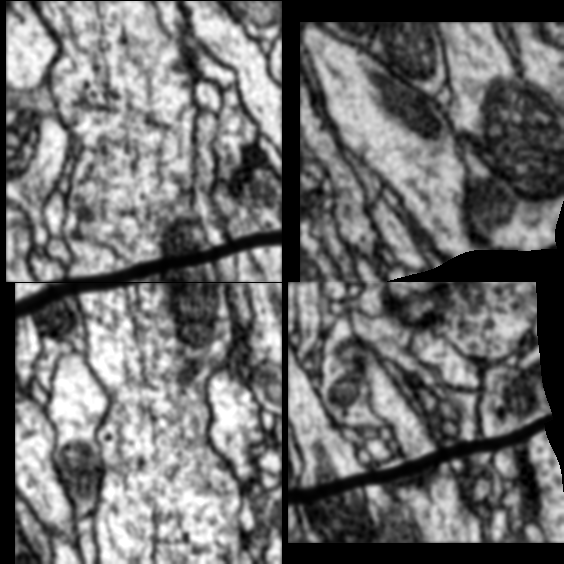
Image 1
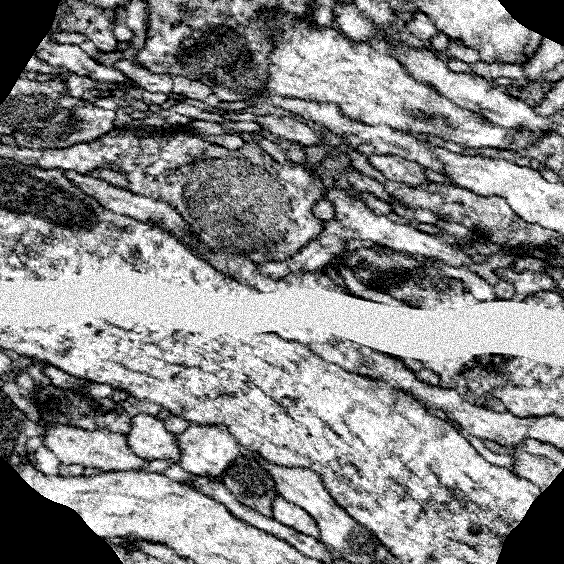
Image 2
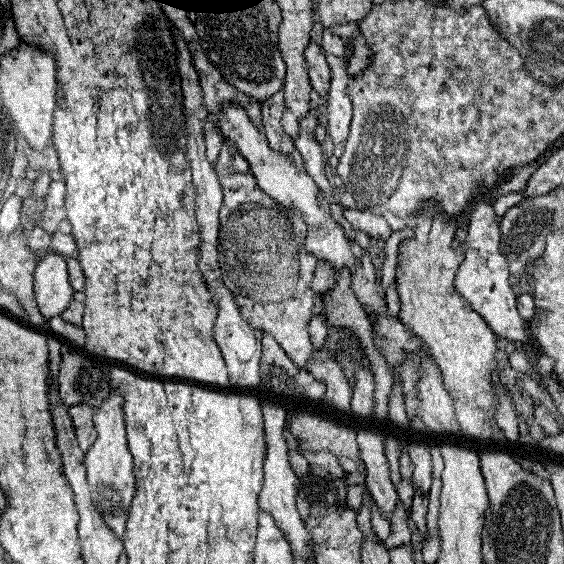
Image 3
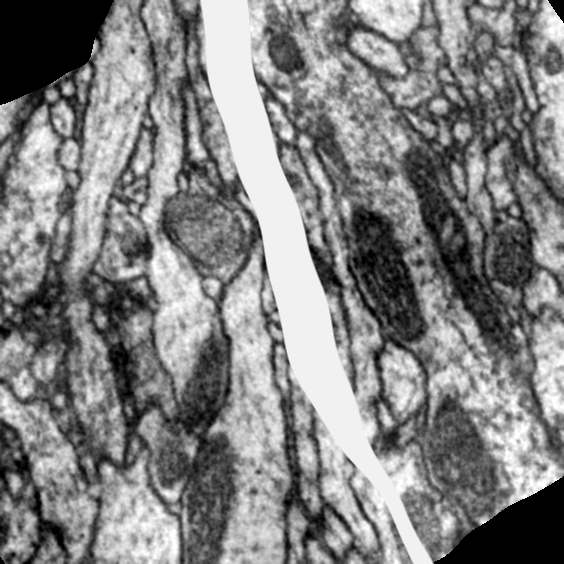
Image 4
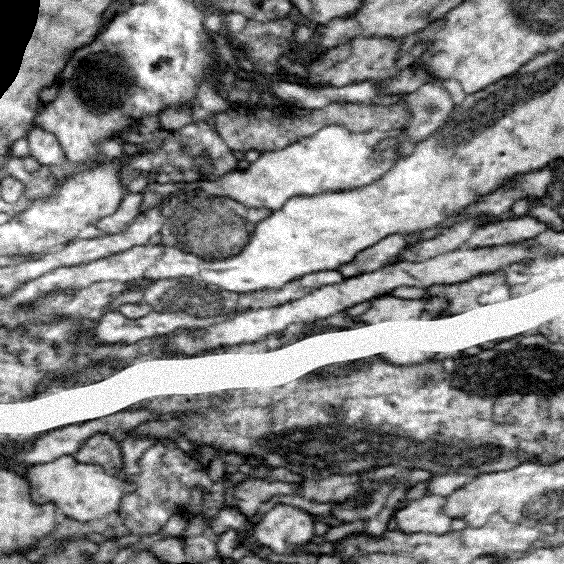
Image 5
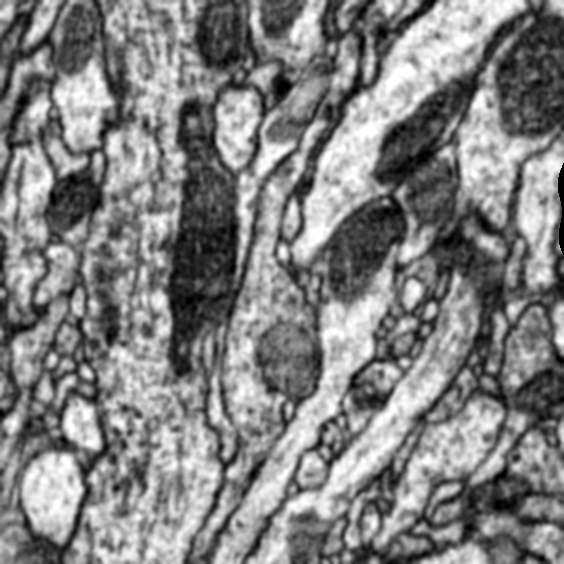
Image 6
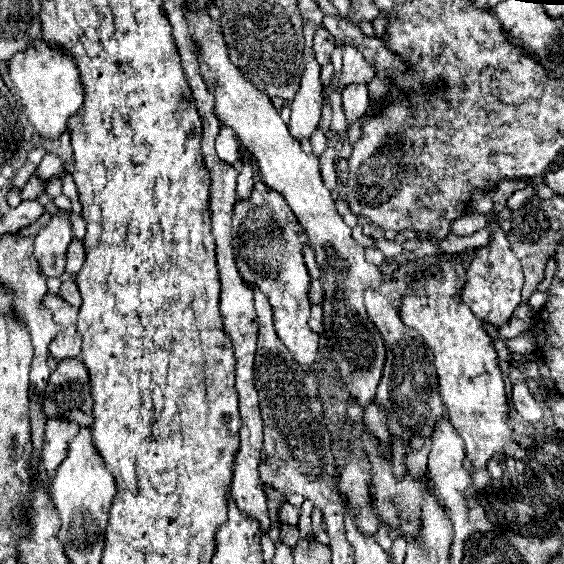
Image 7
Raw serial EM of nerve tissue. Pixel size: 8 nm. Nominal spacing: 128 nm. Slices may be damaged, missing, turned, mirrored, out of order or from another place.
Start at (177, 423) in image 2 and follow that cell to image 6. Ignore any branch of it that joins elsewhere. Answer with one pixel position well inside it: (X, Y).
(78, 308)

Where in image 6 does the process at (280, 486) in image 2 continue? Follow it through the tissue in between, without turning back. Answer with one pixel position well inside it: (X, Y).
(86, 101)

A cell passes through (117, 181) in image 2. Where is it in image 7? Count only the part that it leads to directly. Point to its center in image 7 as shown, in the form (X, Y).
(227, 145)

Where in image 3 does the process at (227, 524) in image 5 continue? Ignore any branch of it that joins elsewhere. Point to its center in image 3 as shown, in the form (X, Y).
(77, 278)

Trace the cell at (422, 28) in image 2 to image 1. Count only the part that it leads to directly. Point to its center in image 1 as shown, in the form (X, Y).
(482, 488)

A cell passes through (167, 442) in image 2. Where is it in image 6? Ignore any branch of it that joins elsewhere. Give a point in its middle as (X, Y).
(81, 427)

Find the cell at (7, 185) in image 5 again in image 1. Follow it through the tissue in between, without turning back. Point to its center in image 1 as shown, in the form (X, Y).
(309, 282)

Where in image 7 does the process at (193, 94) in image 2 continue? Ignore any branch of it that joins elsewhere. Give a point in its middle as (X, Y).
(356, 98)

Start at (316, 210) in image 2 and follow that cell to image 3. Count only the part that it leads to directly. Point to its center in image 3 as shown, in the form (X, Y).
(318, 327)

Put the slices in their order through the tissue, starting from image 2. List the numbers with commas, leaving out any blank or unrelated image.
2, 3, 7, 1, 6, 4, 5

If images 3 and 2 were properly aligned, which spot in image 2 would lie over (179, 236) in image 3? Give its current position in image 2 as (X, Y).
(177, 261)

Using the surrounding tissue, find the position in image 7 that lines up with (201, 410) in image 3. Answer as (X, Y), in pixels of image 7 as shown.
(182, 424)

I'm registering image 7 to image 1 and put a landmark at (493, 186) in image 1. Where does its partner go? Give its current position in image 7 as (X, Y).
(492, 548)

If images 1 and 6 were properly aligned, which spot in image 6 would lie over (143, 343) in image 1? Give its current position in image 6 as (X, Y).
(155, 177)

